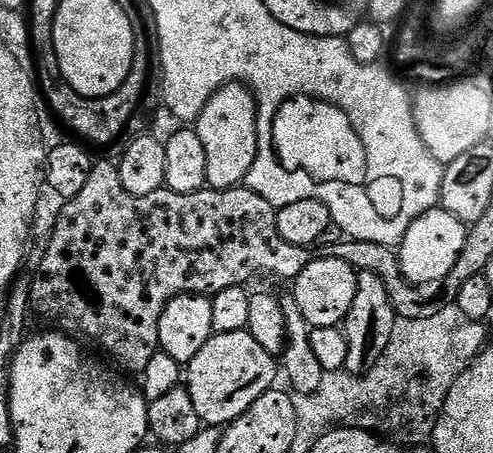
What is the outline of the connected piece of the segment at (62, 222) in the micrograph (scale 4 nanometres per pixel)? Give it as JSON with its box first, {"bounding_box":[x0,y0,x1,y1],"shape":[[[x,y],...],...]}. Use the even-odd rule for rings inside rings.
{"bounding_box":[30,161,314,372],"shape":[[[93,161],[82,192],[67,199],[60,214],[55,215],[56,227],[44,250],[40,275],[30,282],[32,302],[52,318],[60,314],[61,331],[85,334],[100,342],[101,348],[126,369],[143,372],[150,364],[150,356],[160,350],[158,324],[170,299],[180,294],[211,296],[226,288],[247,287],[248,281],[259,274],[294,280],[312,262],[314,254],[309,247],[286,244],[278,236],[276,212],[277,207],[262,200],[251,188],[205,188],[189,194],[165,188],[150,192],[150,196],[134,196],[122,188],[115,161]]]}

